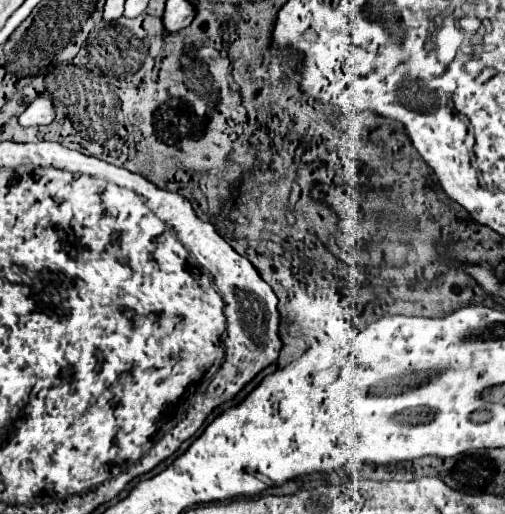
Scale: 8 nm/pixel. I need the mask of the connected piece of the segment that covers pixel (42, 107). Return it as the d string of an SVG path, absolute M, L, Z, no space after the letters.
M38 98L34 100L24 114L18 118L20 126L40 126L40 124L50 124L54 120L54 110L52 110L52 102L48 98Z

